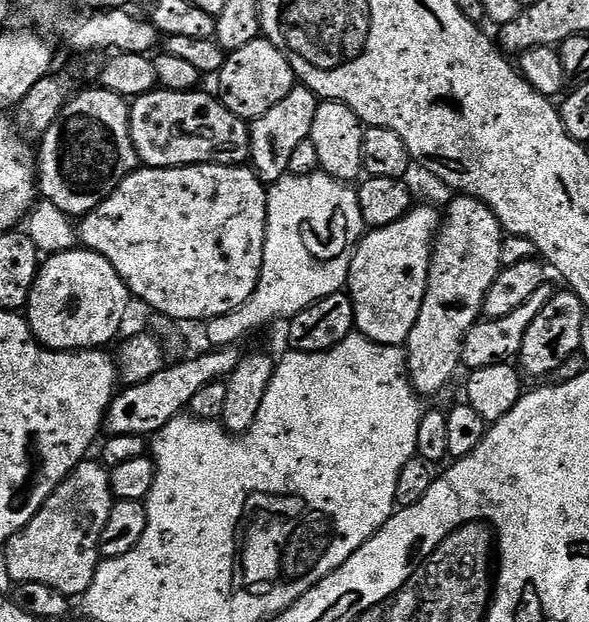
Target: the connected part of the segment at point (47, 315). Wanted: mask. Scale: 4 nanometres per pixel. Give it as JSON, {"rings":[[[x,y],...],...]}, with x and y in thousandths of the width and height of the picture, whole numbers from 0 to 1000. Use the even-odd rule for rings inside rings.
{"rings":[[[129,397],[114,400],[109,407],[88,407],[66,428],[59,445],[59,460],[42,492],[46,524],[66,547],[68,556],[90,561],[97,568],[126,568],[136,561],[175,561],[202,535],[209,514],[216,510],[216,489],[224,489],[226,479],[216,466],[216,458],[199,442],[192,423],[178,416],[178,410],[160,407],[156,400]]]}

